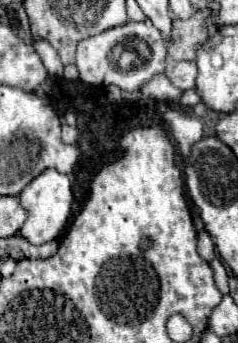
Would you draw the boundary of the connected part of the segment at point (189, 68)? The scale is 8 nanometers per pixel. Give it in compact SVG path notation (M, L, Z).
M175 62L171 70L165 72L165 76L181 90L195 88L195 78L197 78L197 66L195 62Z

